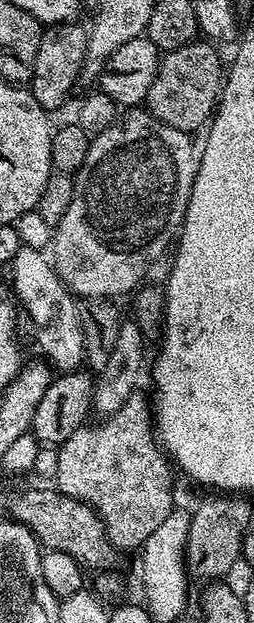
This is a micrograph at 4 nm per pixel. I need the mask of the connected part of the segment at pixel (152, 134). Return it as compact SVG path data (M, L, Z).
M140 107L121 112L113 125L91 138L86 163L74 177L74 199L54 226L56 238L50 248L57 275L77 298L120 299L123 293L131 294L145 280L144 272L167 251L168 244L170 249L184 222L196 178L198 149L192 146L192 140L189 134L166 127Z

